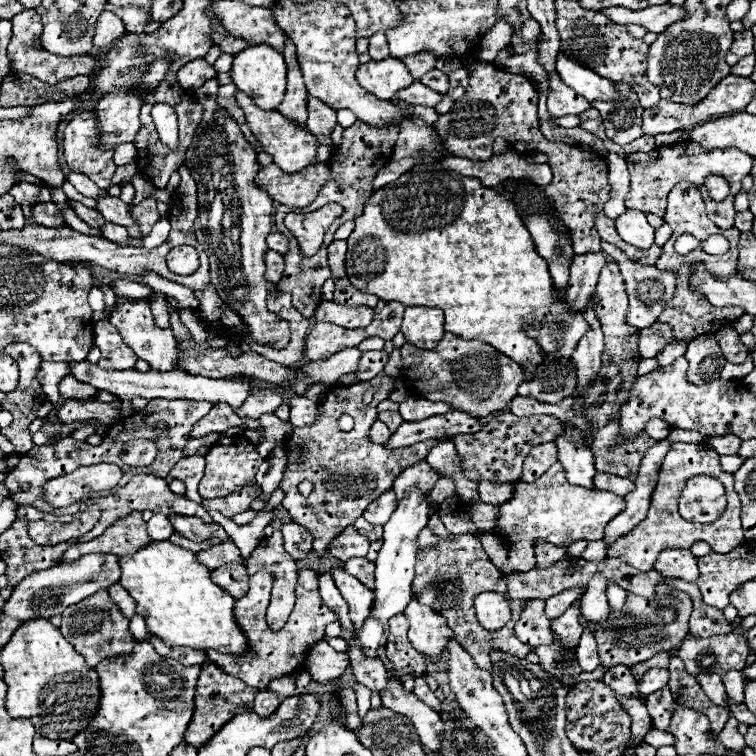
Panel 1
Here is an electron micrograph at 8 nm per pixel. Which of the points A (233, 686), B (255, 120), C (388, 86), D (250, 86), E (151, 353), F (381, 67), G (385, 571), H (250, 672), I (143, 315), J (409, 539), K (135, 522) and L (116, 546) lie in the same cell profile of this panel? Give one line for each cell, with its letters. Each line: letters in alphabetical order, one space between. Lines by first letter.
A
B
C F
D
E I
G J
H
K L

